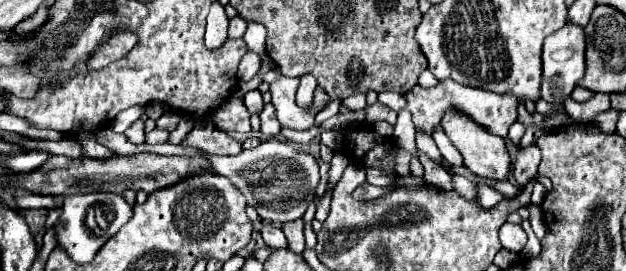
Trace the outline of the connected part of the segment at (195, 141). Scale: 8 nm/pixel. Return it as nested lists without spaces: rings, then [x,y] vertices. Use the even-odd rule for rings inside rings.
[[[210,120],[198,122],[188,138],[182,142],[184,146],[194,146],[206,154],[238,154],[242,152],[242,144],[234,140],[230,134],[214,128]]]

